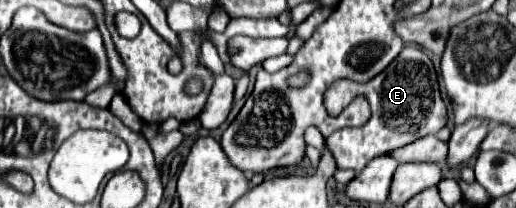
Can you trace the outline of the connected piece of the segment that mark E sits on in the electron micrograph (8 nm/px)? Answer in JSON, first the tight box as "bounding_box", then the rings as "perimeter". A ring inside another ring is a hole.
{"bounding_box":[326,47,448,171],"perimeter":[[[404,47],[402,53],[380,73],[372,83],[336,83],[336,87],[328,89],[326,95],[326,111],[328,115],[340,115],[356,97],[366,97],[372,107],[372,117],[364,127],[340,129],[328,137],[328,149],[336,159],[338,169],[354,169],[362,171],[368,161],[378,155],[388,155],[398,147],[404,147],[418,139],[418,133],[412,133],[408,123],[420,123],[422,137],[438,133],[448,123],[448,111],[438,91],[436,73],[432,61],[422,49]],[[392,123],[406,123],[404,127],[396,127]]]}

